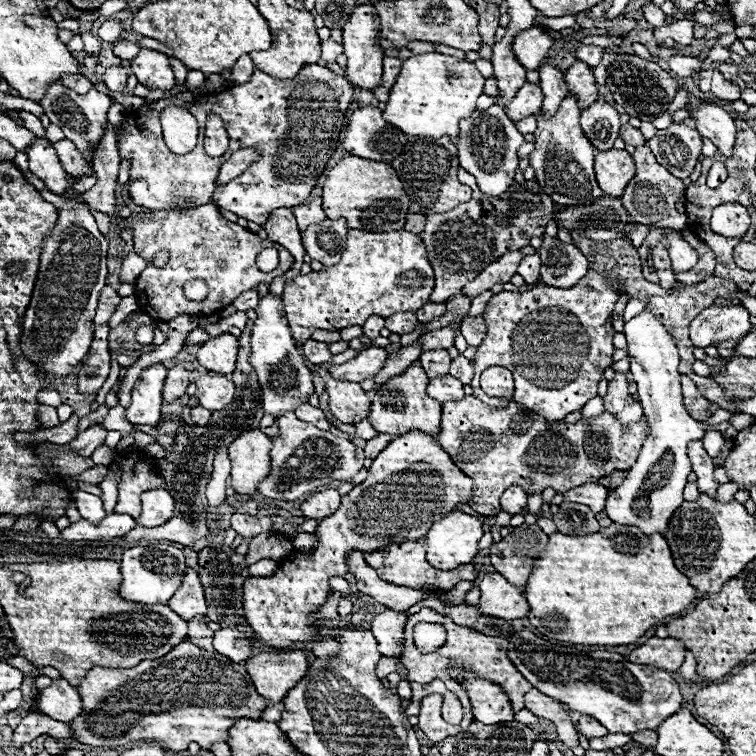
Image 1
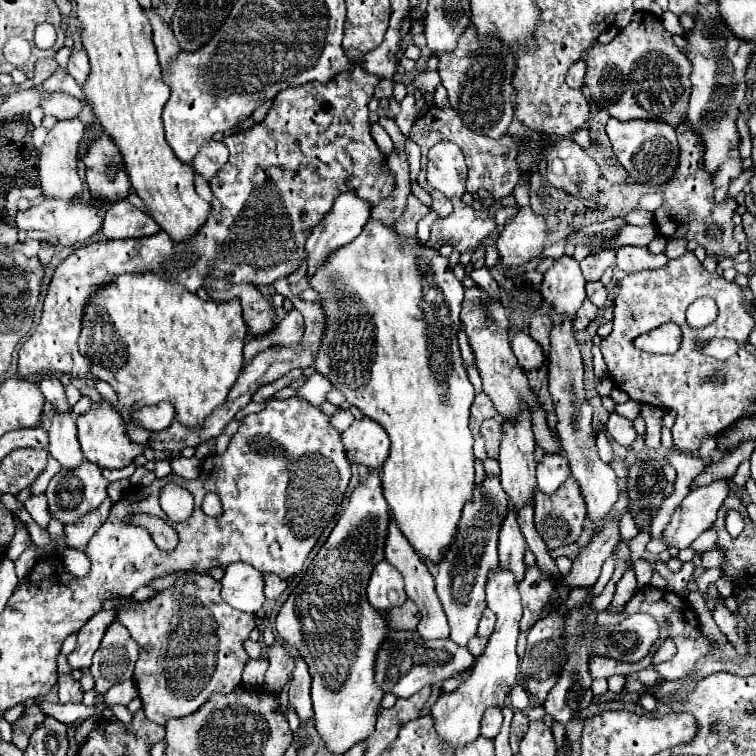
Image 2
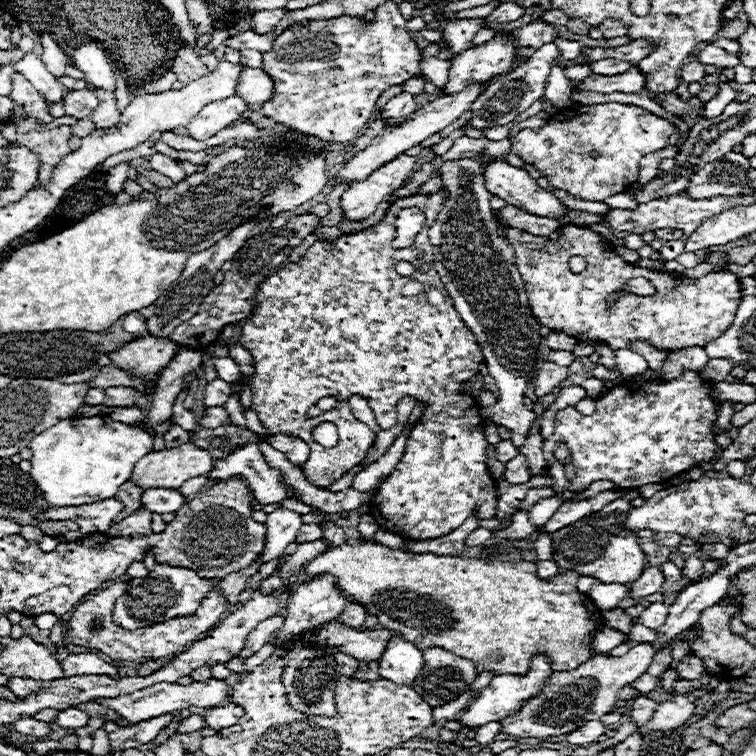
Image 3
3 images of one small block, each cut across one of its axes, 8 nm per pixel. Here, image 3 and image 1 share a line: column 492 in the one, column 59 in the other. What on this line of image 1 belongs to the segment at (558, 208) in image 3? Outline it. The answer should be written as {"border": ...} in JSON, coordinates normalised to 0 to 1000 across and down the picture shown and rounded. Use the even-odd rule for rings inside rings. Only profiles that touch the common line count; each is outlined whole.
{"border":[[[50,183],[40,196],[37,196],[37,209],[40,209],[40,225],[58,238],[61,249],[71,257],[85,257],[90,251],[90,235],[87,225],[82,222],[74,198],[69,196],[66,188]]]}

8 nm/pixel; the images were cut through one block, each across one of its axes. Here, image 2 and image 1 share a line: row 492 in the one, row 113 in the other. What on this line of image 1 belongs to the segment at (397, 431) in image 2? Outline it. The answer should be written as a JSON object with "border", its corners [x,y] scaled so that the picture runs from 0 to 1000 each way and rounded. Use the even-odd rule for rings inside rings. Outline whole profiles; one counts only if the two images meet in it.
{"border":[[[579,69],[550,71],[532,82],[532,93],[516,119],[508,159],[542,180],[606,180],[608,156],[630,146],[630,132],[640,119],[640,101],[619,79]]]}

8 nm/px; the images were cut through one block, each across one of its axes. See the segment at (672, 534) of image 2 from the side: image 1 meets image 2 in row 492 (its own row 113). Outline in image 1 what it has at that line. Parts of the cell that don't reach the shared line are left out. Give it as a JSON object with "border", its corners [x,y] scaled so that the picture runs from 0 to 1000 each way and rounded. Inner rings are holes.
{"border":[[[931,135],[921,146],[910,146],[910,151],[921,159],[921,172],[931,183],[939,183],[950,193],[950,198],[966,209],[970,204],[971,180],[974,180],[968,153],[955,140],[939,135]]]}

